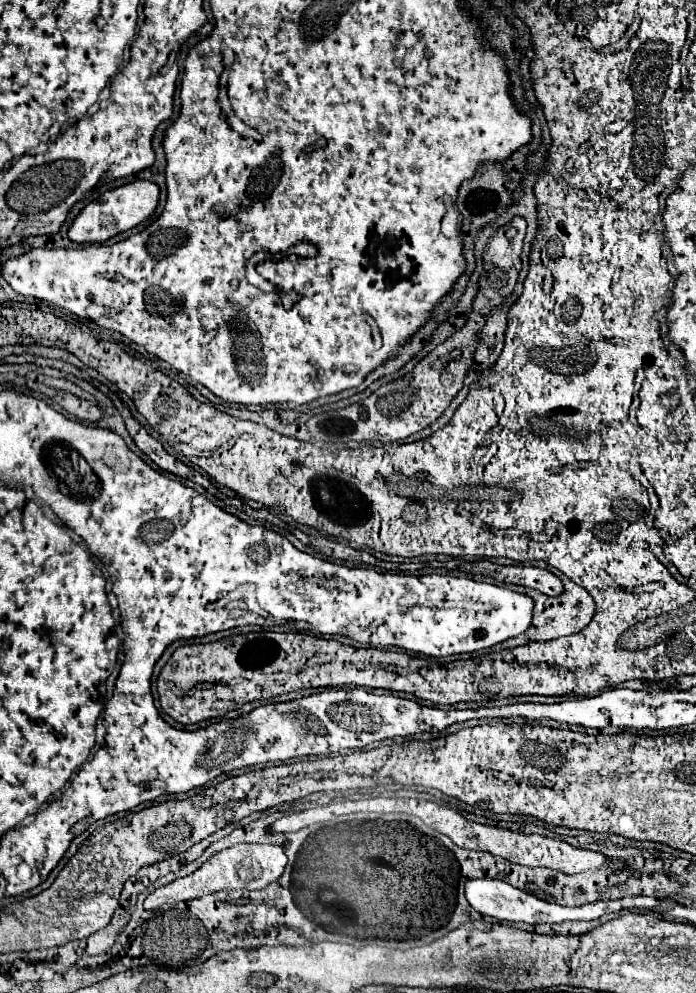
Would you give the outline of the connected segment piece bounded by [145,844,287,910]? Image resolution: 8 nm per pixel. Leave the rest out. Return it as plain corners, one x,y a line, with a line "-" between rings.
237,844
233,848
221,850
219,854
211,856
199,870
185,878
177,878
175,882
157,888
145,898
145,908
153,910
163,904
173,904
173,902
187,902
191,898
201,898
219,890
261,890
267,884
275,882
287,864
287,856
281,846
269,846
269,844

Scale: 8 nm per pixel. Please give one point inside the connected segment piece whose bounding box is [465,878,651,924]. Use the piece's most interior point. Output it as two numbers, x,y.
495,898

